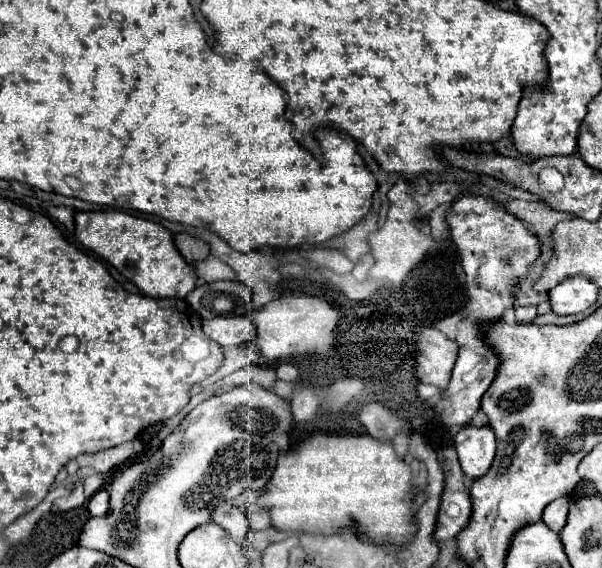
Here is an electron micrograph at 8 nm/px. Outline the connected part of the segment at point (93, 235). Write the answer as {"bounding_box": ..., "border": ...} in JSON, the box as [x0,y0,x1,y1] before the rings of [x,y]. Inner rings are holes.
{"bounding_box":[74,211,196,299],"border":[[[78,211],[74,217],[75,221],[75,241],[84,249],[96,253],[98,257],[104,257],[110,265],[114,265],[128,281],[132,281],[144,295],[150,297],[174,297],[174,299],[184,299],[194,287],[196,287],[196,275],[194,267],[188,265],[178,249],[174,247],[172,235],[166,227],[146,221],[140,217],[134,217],[122,211]],[[128,263],[134,263],[134,269],[126,269]]]}

